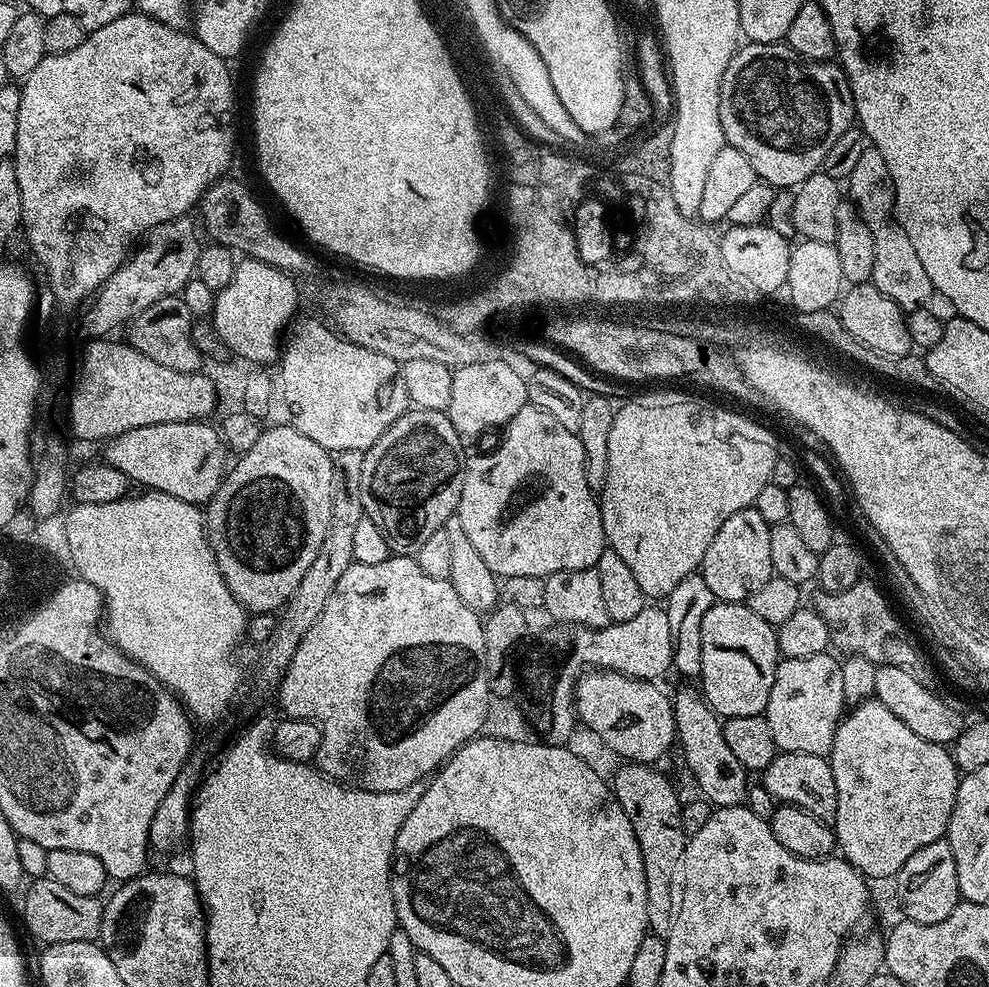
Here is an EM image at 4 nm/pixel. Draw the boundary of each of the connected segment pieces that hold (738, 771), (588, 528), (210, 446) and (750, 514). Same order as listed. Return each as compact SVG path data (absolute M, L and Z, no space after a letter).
M693 688L682 689L672 700L678 752L680 748L684 764L700 791L697 793L703 799L716 808L739 808L748 799L750 774L744 769L742 762L738 762L738 758L730 754L721 717L713 712L703 695Z
M524 404L518 414L503 429L504 441L493 450L489 456L476 456L467 461L464 469L464 481L462 482L462 498L460 505L456 507L456 516L460 521L460 528L466 534L470 546L478 550L478 558L490 566L490 570L495 572L497 577L507 578L514 575L536 575L541 577L549 576L562 570L586 570L595 568L598 558L606 550L606 541L604 539L604 527L600 517L600 502L597 493L590 490L586 482L586 454L582 450L582 442L576 433L566 430L546 410L538 410L538 406L533 404Z
M191 420L131 428L107 441L107 463L122 470L133 485L141 484L141 489L173 496L182 504L207 505L226 475L224 437L219 427L210 425L203 420Z
M755 506L738 510L738 514L730 514L722 522L722 530L714 534L714 542L710 542L710 550L704 555L702 575L713 597L720 602L747 601L754 590L774 575L770 562L770 526Z

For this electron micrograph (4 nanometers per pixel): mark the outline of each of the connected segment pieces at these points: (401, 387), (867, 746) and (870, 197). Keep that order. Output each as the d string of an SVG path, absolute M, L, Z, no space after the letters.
M323 319L299 320L291 325L290 335L278 360L278 392L284 395L284 404L292 415L291 427L306 434L310 442L318 442L318 446L330 454L342 450L367 452L370 446L374 446L376 439L410 407L406 386L400 377L400 365L386 358L386 354L378 354L366 346L350 342Z
M874 698L864 700L841 719L834 734L830 763L834 786L838 790L838 810L834 817L838 852L860 871L861 876L873 881L895 877L902 866L906 866L906 858L910 858L914 850L922 850L922 846L930 846L930 842L945 839L956 788L960 785L951 751L943 744L918 738L918 734L914 734L906 722L894 718L882 702Z
M869 146L862 150L854 170L848 175L846 192L852 195L849 196L851 203L860 211L866 226L870 226L870 234L874 234L874 274L870 283L905 310L925 307L928 299L934 296L930 274L922 267L906 230L894 219L896 199L892 193L892 179L886 170L886 161L876 148Z

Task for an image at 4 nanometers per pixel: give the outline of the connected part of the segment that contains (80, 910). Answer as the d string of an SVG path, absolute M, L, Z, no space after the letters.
M47 878L33 879L27 888L28 893L24 896L24 924L34 939L41 940L41 945L91 944L99 941L102 918L104 917L104 904L97 897L73 894L70 890L66 890L66 886L61 886L60 883Z

